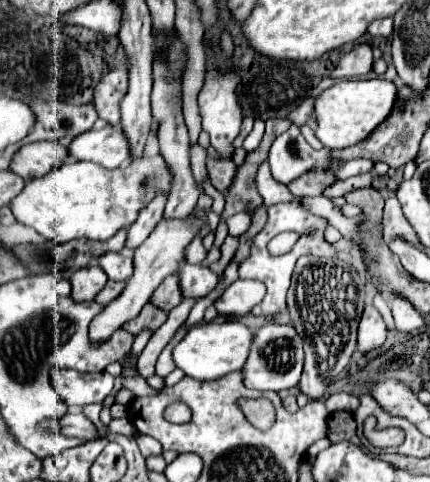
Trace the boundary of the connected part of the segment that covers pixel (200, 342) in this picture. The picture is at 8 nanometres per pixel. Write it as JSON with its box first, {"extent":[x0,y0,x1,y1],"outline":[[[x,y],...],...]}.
{"extent":[172,322,254,380],"outline":[[[210,322],[210,324],[196,324],[184,336],[184,340],[174,348],[172,358],[180,370],[196,380],[218,380],[230,372],[238,372],[244,368],[248,354],[252,350],[254,330],[244,326],[242,322]]]}

